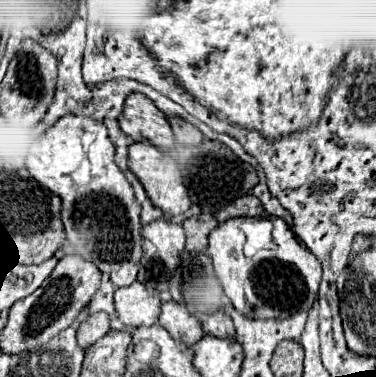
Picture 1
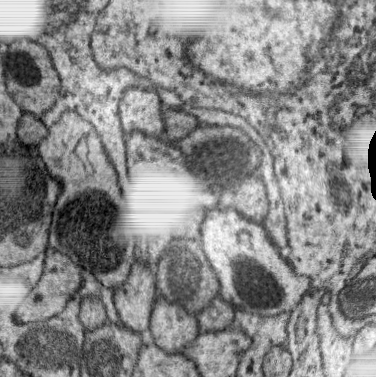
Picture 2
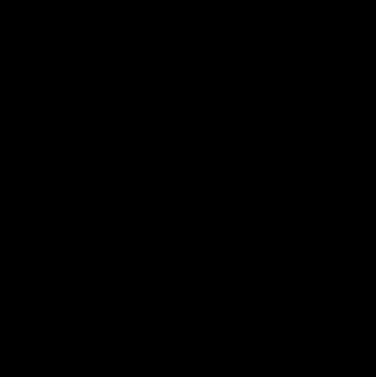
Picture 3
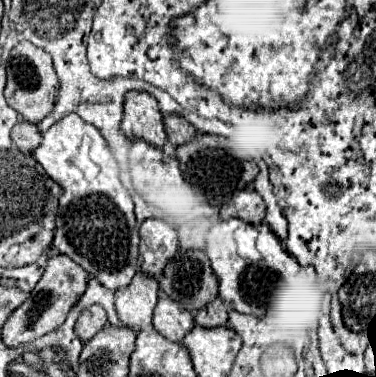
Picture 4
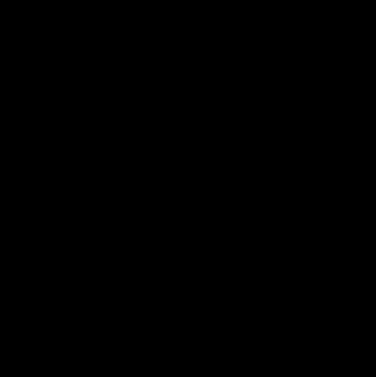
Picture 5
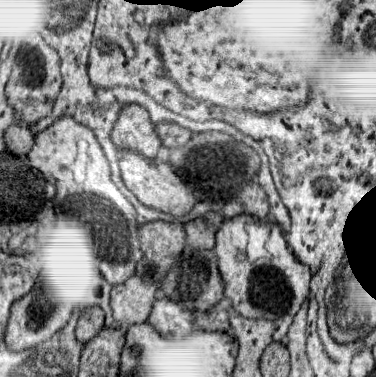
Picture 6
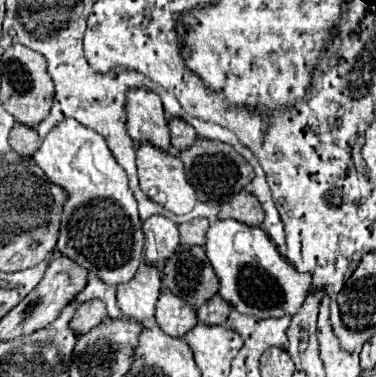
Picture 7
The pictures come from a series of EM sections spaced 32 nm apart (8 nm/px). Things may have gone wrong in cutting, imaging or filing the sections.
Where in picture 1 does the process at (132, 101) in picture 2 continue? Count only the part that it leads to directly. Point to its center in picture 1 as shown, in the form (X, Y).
(145, 121)

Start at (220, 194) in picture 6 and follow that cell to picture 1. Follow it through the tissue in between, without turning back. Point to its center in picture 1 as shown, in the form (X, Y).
(216, 175)

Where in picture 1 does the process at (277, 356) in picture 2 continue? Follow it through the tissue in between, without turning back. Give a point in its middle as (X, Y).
(287, 362)

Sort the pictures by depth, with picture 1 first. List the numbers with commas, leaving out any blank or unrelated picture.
1, 6, 4, 7, 2

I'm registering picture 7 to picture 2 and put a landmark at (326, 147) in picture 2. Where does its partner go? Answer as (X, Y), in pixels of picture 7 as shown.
(328, 164)

